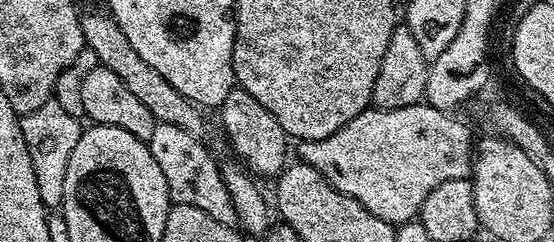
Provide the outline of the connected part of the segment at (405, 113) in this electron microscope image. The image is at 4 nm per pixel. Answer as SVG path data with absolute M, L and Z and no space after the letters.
M426 104L410 106L409 108L397 108L396 110L368 108L361 111L357 116L353 116L353 120L349 120L349 124L345 124L337 132L333 132L333 136L322 138L316 142L300 141L298 146L298 157L302 162L309 164L313 168L317 168L317 172L321 172L323 179L325 179L334 190L341 192L345 196L353 196L353 200L357 200L365 209L369 212L373 212L373 216L381 216L381 220L392 224L412 221L412 219L418 215L425 196L429 196L429 192L433 192L433 188L437 188L437 184L445 184L445 180L471 178L473 174L473 142L471 146L470 128L467 127L465 123L458 122L455 116L452 116L450 113L438 110Z

